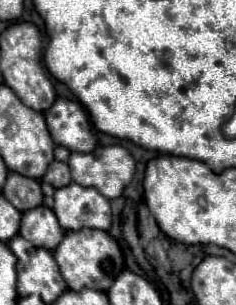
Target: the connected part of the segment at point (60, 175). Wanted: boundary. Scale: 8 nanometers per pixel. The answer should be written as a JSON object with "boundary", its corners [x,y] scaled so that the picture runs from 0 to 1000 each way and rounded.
{"boundary":[[[220,528],[195,574],[178,580],[178,593],[212,600],[229,620],[246,613],[271,613],[271,607],[297,607],[305,600],[305,580],[297,580],[297,548],[288,534],[263,534],[263,528]]]}

